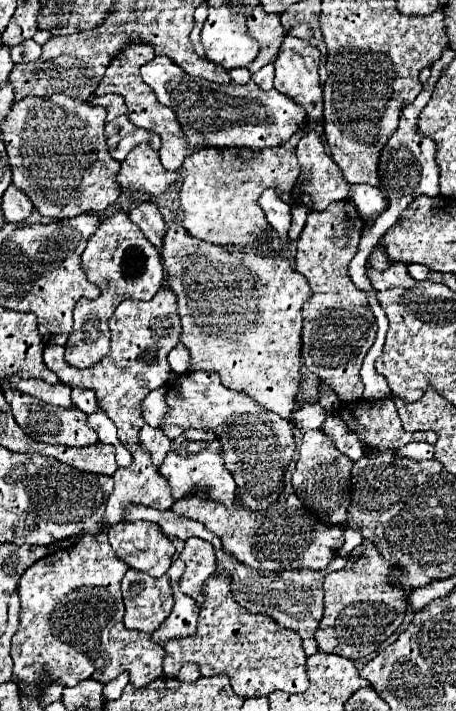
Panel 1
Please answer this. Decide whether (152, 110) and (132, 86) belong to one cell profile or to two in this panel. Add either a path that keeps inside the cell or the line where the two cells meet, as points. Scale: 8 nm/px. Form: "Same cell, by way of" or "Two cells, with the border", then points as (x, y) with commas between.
Same cell, by way of (152, 109), (139, 99)

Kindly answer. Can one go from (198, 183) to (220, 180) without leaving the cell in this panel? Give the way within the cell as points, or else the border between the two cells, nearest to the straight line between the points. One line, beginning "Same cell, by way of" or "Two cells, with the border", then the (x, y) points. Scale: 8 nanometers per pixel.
Same cell, by way of (210, 176)

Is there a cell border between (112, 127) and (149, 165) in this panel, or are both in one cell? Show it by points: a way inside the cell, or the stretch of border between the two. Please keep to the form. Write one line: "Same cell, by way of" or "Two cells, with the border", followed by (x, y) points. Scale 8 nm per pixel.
Two cells, with the border (121, 162), (123, 162), (125, 160), (125, 157), (135, 147), (137, 147), (137, 145), (140, 145), (141, 143), (149, 144), (155, 151), (159, 152)

